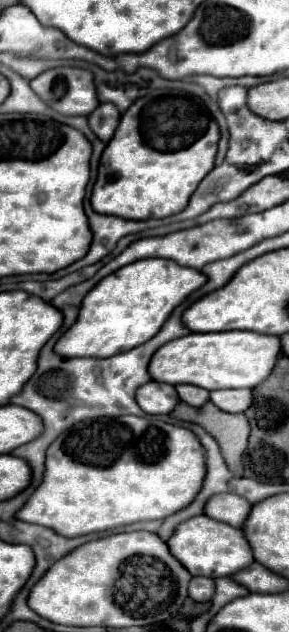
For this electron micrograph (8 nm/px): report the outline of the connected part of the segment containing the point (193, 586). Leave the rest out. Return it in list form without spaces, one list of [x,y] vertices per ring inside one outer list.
[[[192,577],[188,585],[188,597],[194,601],[210,601],[214,595],[214,581],[210,577]]]

